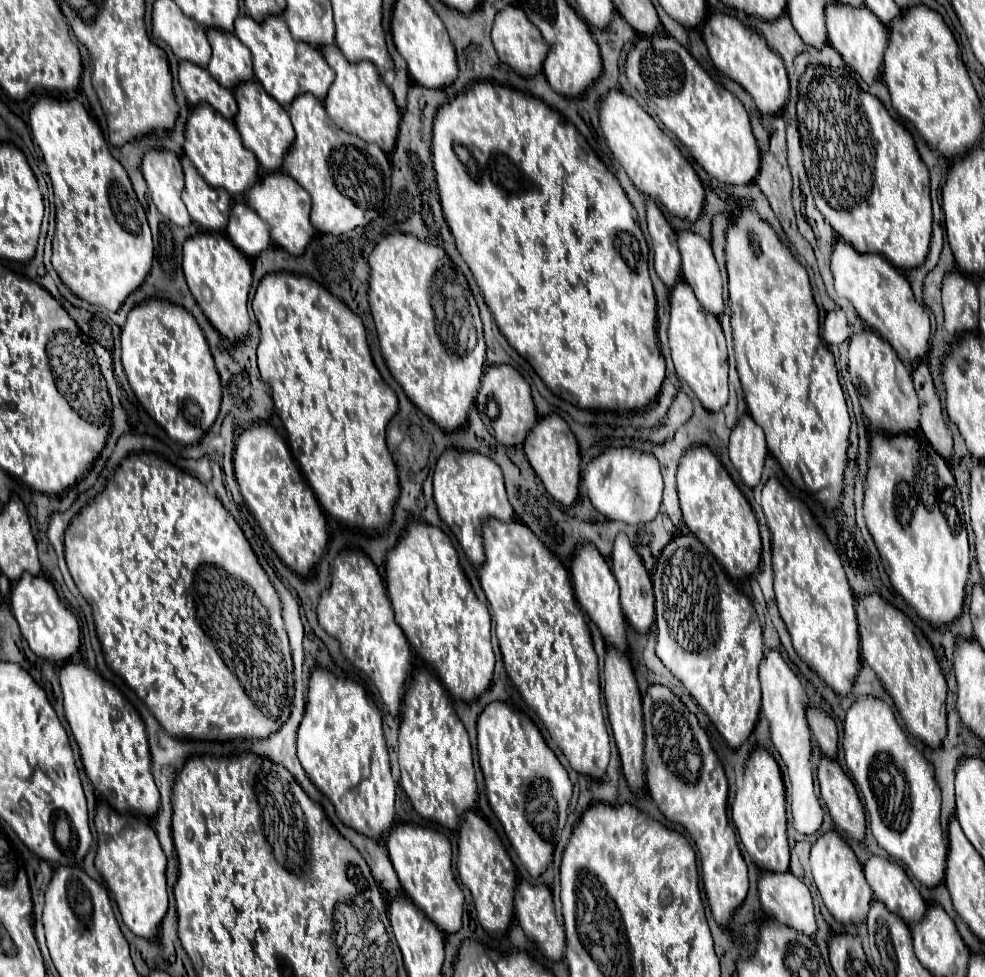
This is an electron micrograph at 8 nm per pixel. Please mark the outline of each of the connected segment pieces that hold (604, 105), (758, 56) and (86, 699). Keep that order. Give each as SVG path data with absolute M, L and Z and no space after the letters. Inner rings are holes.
M610 90L600 102L600 126L604 138L614 154L614 158L624 166L632 184L648 198L666 206L666 210L688 222L696 222L704 206L704 186L690 166L690 162L680 154L676 144L668 134L660 130L650 114L622 90Z
M712 14L702 26L702 36L714 66L752 94L760 114L778 114L784 108L784 102L788 102L788 76L784 62L774 50L768 50L768 44L758 32L748 30L740 20L728 14Z
M64 664L60 670L64 712L72 736L80 748L84 770L98 792L114 792L116 800L126 800L128 808L154 816L160 808L160 794L150 772L150 748L146 728L136 708L94 670L82 664Z

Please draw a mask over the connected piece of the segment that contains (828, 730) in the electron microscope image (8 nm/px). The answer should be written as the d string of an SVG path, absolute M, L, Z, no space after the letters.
M808 708L806 716L808 716L810 730L812 730L822 754L834 760L836 752L838 752L838 730L836 730L834 720L820 708Z

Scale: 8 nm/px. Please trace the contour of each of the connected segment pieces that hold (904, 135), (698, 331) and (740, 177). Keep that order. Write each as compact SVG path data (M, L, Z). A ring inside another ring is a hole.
M810 66L800 78L798 92L798 128L802 136L804 166L816 208L838 238L848 242L854 250L876 252L894 268L902 270L922 266L932 234L930 182L928 168L918 156L910 132L888 114L876 96L864 92L854 76L850 76L844 68L834 70L826 66Z
M680 280L670 294L670 350L676 374L692 388L702 406L718 412L728 402L728 354L726 340L716 316L706 312L696 300L692 288Z
M668 34L640 38L628 54L626 76L646 98L660 122L676 134L694 160L724 184L748 184L760 170L760 150L748 126L748 114L730 90L718 86L690 52Z

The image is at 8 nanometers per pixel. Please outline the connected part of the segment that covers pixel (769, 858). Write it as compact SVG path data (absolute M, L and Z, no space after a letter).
M756 748L744 770L742 788L736 792L732 804L732 820L738 828L740 840L754 864L768 872L786 872L790 864L790 846L786 838L786 798L780 768L772 754L764 748Z

